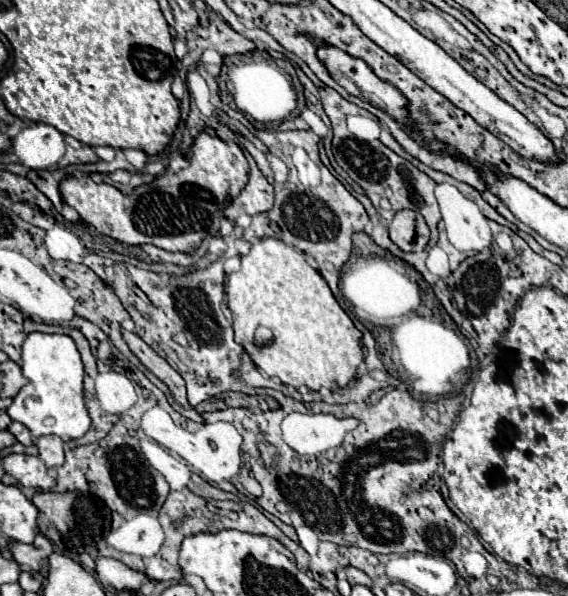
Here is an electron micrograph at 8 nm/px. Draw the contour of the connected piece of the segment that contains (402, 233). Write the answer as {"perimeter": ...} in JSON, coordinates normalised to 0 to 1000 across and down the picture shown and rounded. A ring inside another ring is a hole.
{"perimeter":[[[708,351],[687,374],[687,401],[711,421],[743,421],[754,411],[757,384],[736,354]]]}

